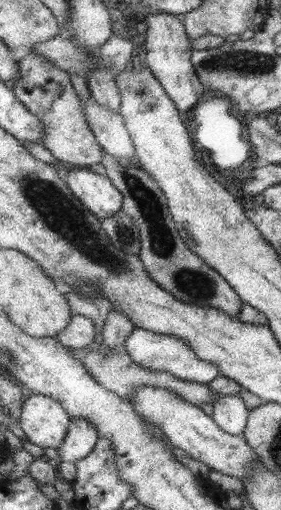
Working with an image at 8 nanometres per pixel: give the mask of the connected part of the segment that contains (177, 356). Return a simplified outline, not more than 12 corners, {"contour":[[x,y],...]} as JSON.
{"contour":[[133,327],[124,349],[142,368],[207,384],[219,375],[183,341]]}

